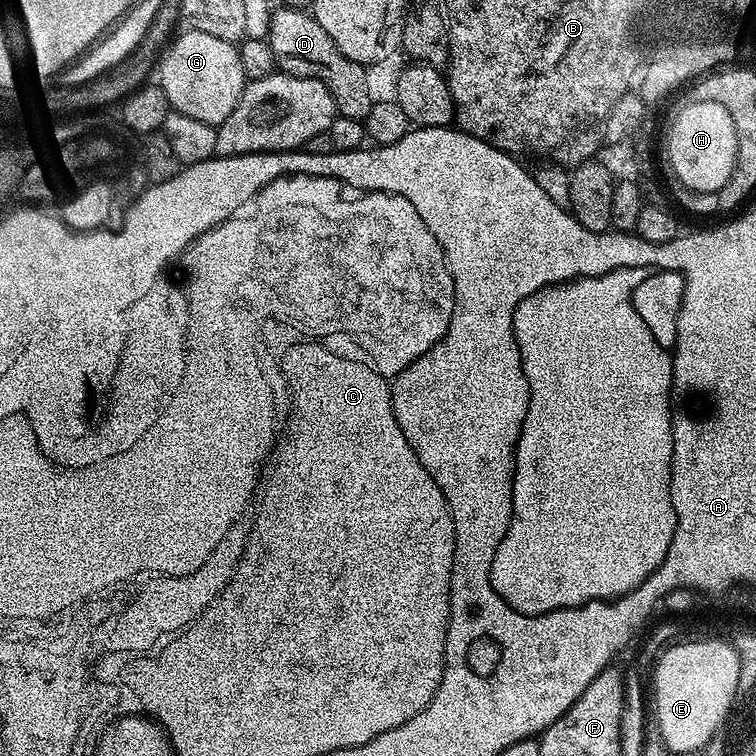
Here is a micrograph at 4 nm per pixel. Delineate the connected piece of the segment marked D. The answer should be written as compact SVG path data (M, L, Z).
M277 7L271 13L266 39L274 51L277 67L290 76L312 77L322 81L330 90L339 115L359 121L368 116L374 95L370 92L370 76L365 65L345 56L309 11L299 7Z

